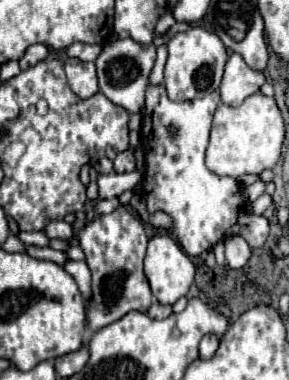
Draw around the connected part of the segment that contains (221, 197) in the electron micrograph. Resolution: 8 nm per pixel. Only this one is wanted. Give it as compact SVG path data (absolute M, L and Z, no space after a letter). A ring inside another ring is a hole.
M149 85L145 93L145 113L141 123L141 145L145 153L145 175L143 175L143 199L149 213L163 211L171 217L173 227L167 231L177 243L183 247L183 251L191 257L201 255L203 251L209 251L217 241L223 241L231 235L243 235L251 241L255 221L247 209L247 201L243 197L241 187L233 177L219 177L211 173L205 165L205 149L209 143L209 131L211 131L211 119L219 105L219 93L211 93L203 99L191 99L183 103L175 103L167 99L167 93L163 91L163 85Z

